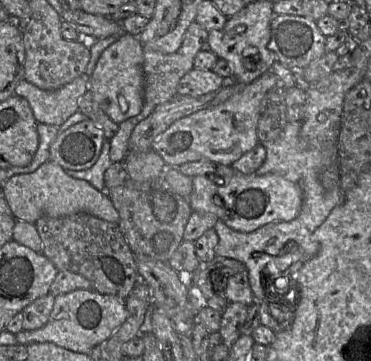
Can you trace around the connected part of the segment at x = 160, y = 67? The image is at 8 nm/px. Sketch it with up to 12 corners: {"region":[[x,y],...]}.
{"region":[[197,22],[181,47],[165,54],[143,48],[144,104],[177,94],[180,79],[208,43]]}

